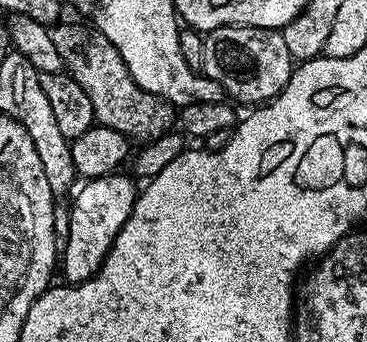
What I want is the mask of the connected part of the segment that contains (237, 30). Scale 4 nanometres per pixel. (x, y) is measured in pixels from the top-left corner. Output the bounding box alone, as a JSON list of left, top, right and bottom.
[203,24,294,106]

